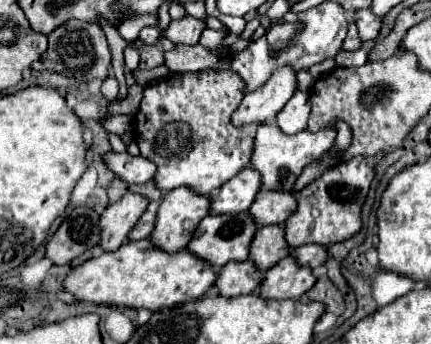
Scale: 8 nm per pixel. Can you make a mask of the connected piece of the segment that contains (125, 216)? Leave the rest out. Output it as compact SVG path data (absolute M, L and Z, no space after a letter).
M126 193L120 201L108 205L108 209L100 217L102 225L102 241L100 245L106 251L116 251L134 229L142 213L148 209L150 201L140 193Z

